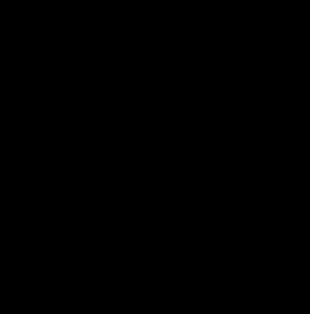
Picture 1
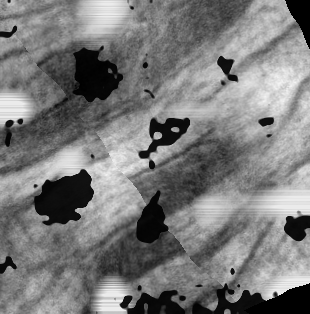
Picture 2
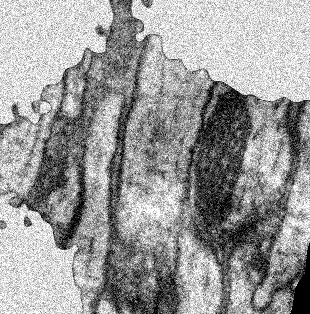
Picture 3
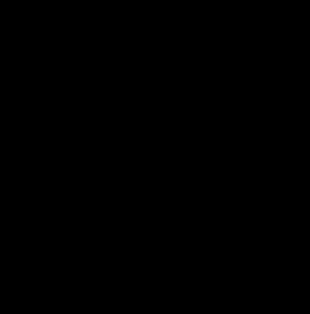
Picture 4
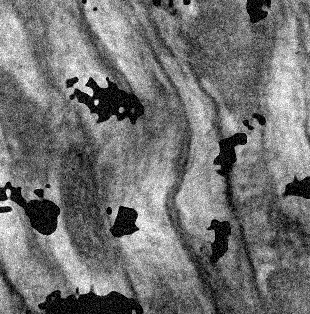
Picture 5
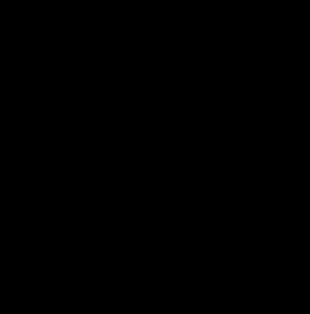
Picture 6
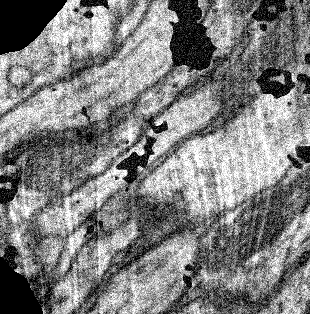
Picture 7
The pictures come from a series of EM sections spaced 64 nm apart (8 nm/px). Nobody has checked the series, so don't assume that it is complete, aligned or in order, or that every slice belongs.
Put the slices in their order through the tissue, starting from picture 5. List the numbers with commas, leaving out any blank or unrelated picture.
5, 7, 3, 2

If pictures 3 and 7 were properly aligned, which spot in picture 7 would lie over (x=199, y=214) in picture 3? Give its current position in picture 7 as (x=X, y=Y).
(x=195, y=257)

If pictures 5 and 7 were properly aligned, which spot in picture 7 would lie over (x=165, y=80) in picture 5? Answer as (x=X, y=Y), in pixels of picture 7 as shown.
(x=116, y=200)

